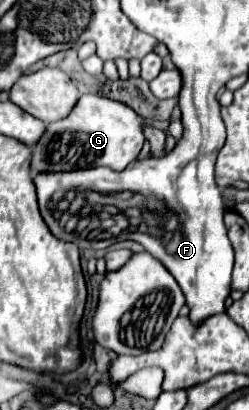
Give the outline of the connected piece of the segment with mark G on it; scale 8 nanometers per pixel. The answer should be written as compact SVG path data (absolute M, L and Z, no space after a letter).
M82 95L76 107L68 117L48 123L44 135L32 145L30 169L36 173L54 173L54 171L74 171L74 169L90 169L90 167L112 167L114 171L122 171L132 159L138 157L144 135L142 135L144 119L120 101L112 101L102 95Z

